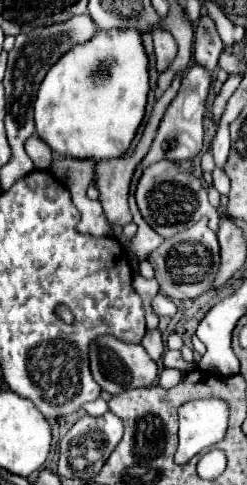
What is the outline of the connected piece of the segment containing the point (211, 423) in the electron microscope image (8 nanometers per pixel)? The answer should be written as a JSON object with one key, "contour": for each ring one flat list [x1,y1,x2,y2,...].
{"contour":[[199,398,185,402,179,410,179,448,177,464,187,464,201,450,221,442,227,432,229,404,217,398]]}

